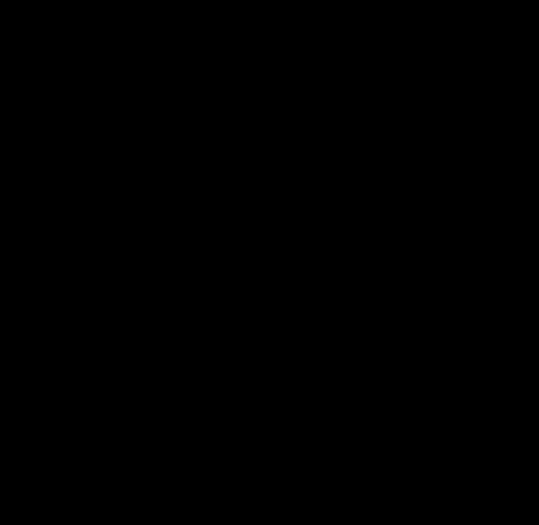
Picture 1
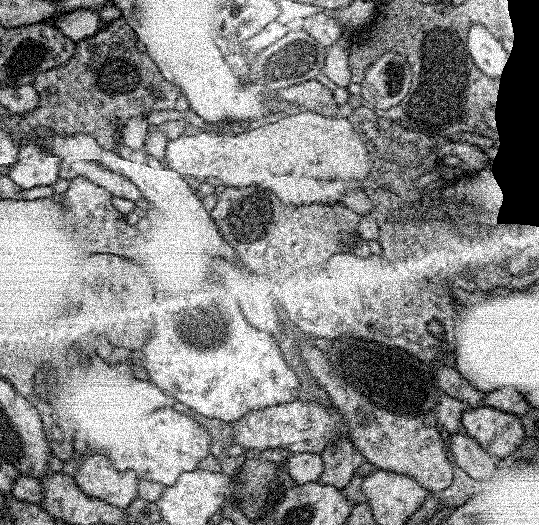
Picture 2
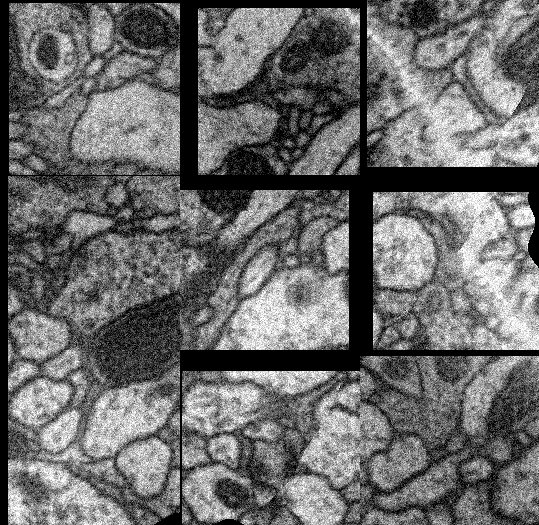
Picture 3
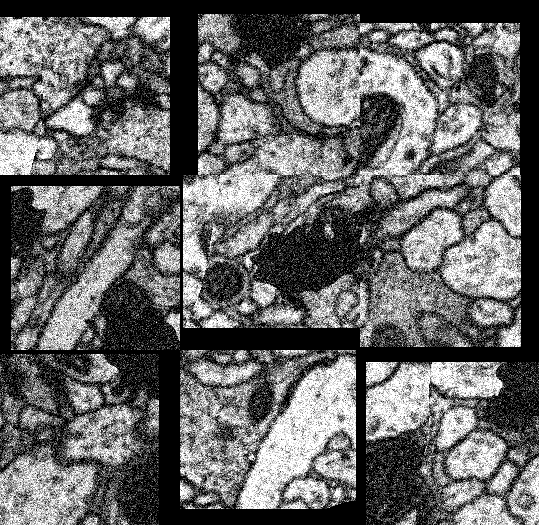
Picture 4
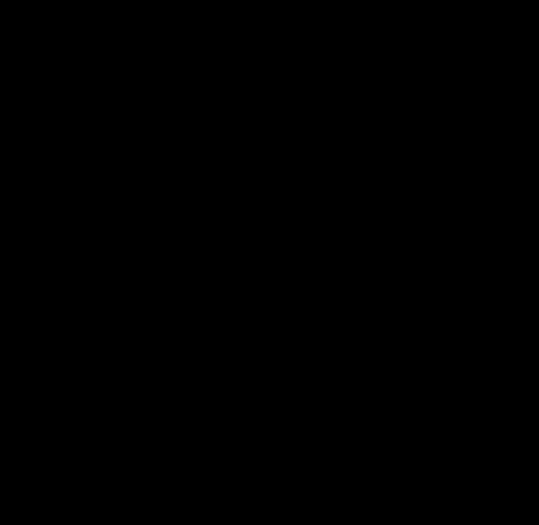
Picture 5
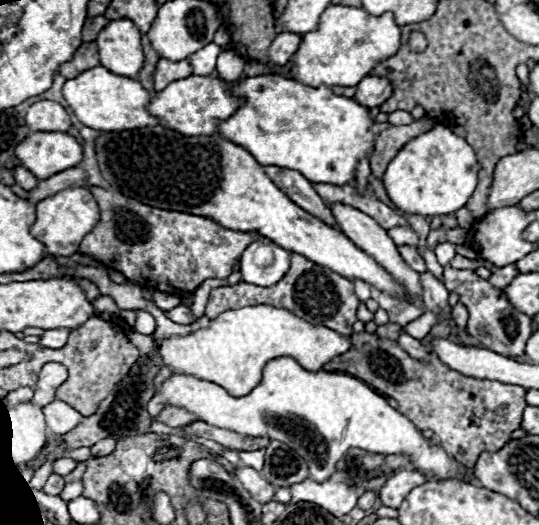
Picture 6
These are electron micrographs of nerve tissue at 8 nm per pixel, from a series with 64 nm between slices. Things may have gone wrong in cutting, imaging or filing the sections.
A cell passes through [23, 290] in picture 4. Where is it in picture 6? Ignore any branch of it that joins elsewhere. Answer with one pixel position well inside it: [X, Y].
[405, 237]

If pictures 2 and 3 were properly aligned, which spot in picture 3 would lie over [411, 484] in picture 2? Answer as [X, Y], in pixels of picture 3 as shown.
[127, 449]

